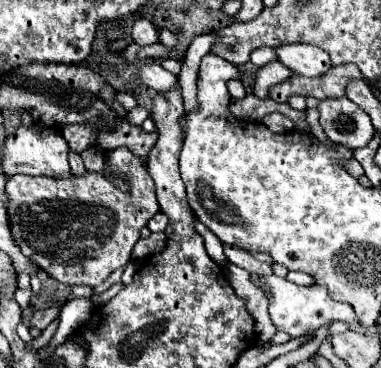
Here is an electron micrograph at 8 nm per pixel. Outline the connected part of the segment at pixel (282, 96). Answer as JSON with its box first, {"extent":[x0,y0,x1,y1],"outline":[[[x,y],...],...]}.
{"extent":[268,64,362,102],"outline":[[[352,64],[332,66],[324,76],[318,76],[318,78],[304,78],[300,74],[294,74],[288,80],[270,88],[268,94],[276,102],[288,102],[288,98],[292,94],[314,96],[320,100],[336,98],[336,96],[344,96],[344,88],[350,78],[362,78],[356,66],[352,66]]]}

